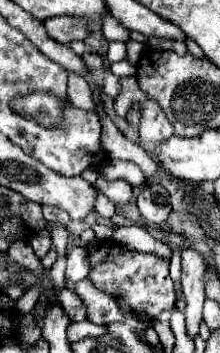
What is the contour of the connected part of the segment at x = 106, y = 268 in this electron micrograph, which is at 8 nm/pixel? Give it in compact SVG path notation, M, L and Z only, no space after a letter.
M106 239L98 245L94 253L88 255L90 261L90 271L88 279L98 287L102 293L116 297L118 301L126 299L128 307L132 313L152 321L160 313L170 311L176 303L176 293L174 293L174 283L168 273L168 263L150 255L150 253L134 253L128 251L122 245L116 245L112 239Z

